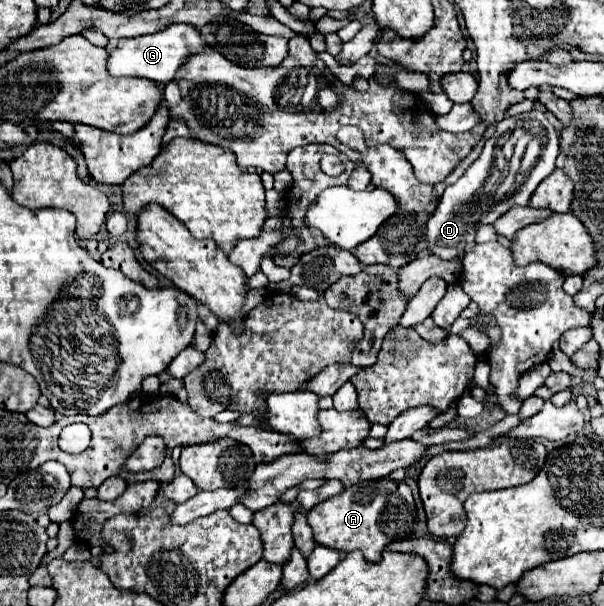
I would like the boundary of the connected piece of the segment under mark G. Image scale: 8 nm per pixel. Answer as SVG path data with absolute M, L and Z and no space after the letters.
M173 23L161 31L149 33L149 35L141 35L141 37L133 37L133 39L121 39L117 43L117 47L111 51L109 55L109 73L113 77L145 77L151 79L155 83L169 83L173 81L175 73L179 71L181 65L187 63L187 59L191 55L197 55L201 51L205 51L209 45L203 39L199 27L195 25L187 25L187 23Z

